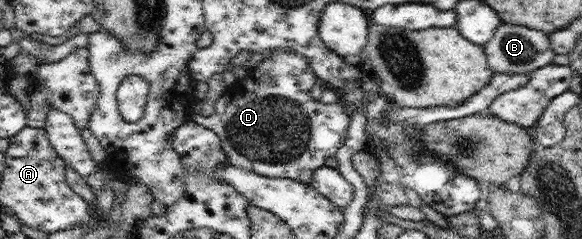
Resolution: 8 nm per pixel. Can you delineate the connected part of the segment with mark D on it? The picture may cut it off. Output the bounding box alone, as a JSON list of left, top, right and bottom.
[190,50,350,184]

